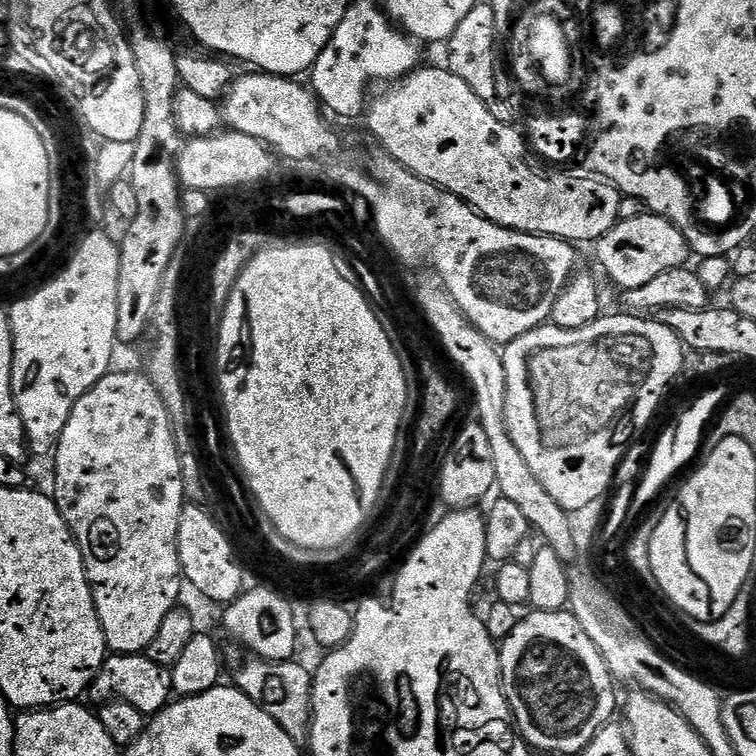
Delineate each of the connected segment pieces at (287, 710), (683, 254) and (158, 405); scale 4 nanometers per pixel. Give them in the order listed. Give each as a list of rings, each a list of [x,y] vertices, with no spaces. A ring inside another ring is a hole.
[[[247,658],[236,668],[235,687],[239,688],[242,694],[246,694],[290,738],[294,743],[301,746],[308,743],[308,729],[312,727],[312,677],[313,673],[308,672],[302,665],[296,664],[295,659],[291,660],[262,660],[259,658]]]
[[[643,214],[621,219],[601,240],[595,241],[596,260],[620,290],[646,286],[666,270],[683,268],[689,263],[690,245],[685,233],[664,216]]]
[[[109,371],[108,375],[99,380],[74,406],[70,414],[70,422],[66,422],[66,430],[62,430],[60,441],[56,444],[54,461],[56,460],[56,492],[54,499],[62,518],[72,530],[72,538],[82,550],[84,566],[88,569],[88,581],[92,587],[94,606],[98,610],[98,618],[102,622],[104,637],[113,653],[122,652],[143,653],[154,642],[154,634],[162,627],[166,614],[177,607],[182,585],[180,559],[178,558],[178,526],[182,518],[182,510],[186,506],[183,494],[183,474],[180,458],[181,449],[176,442],[176,433],[172,430],[172,419],[168,416],[166,406],[162,402],[162,394],[154,386],[154,382],[143,371],[116,372]]]

